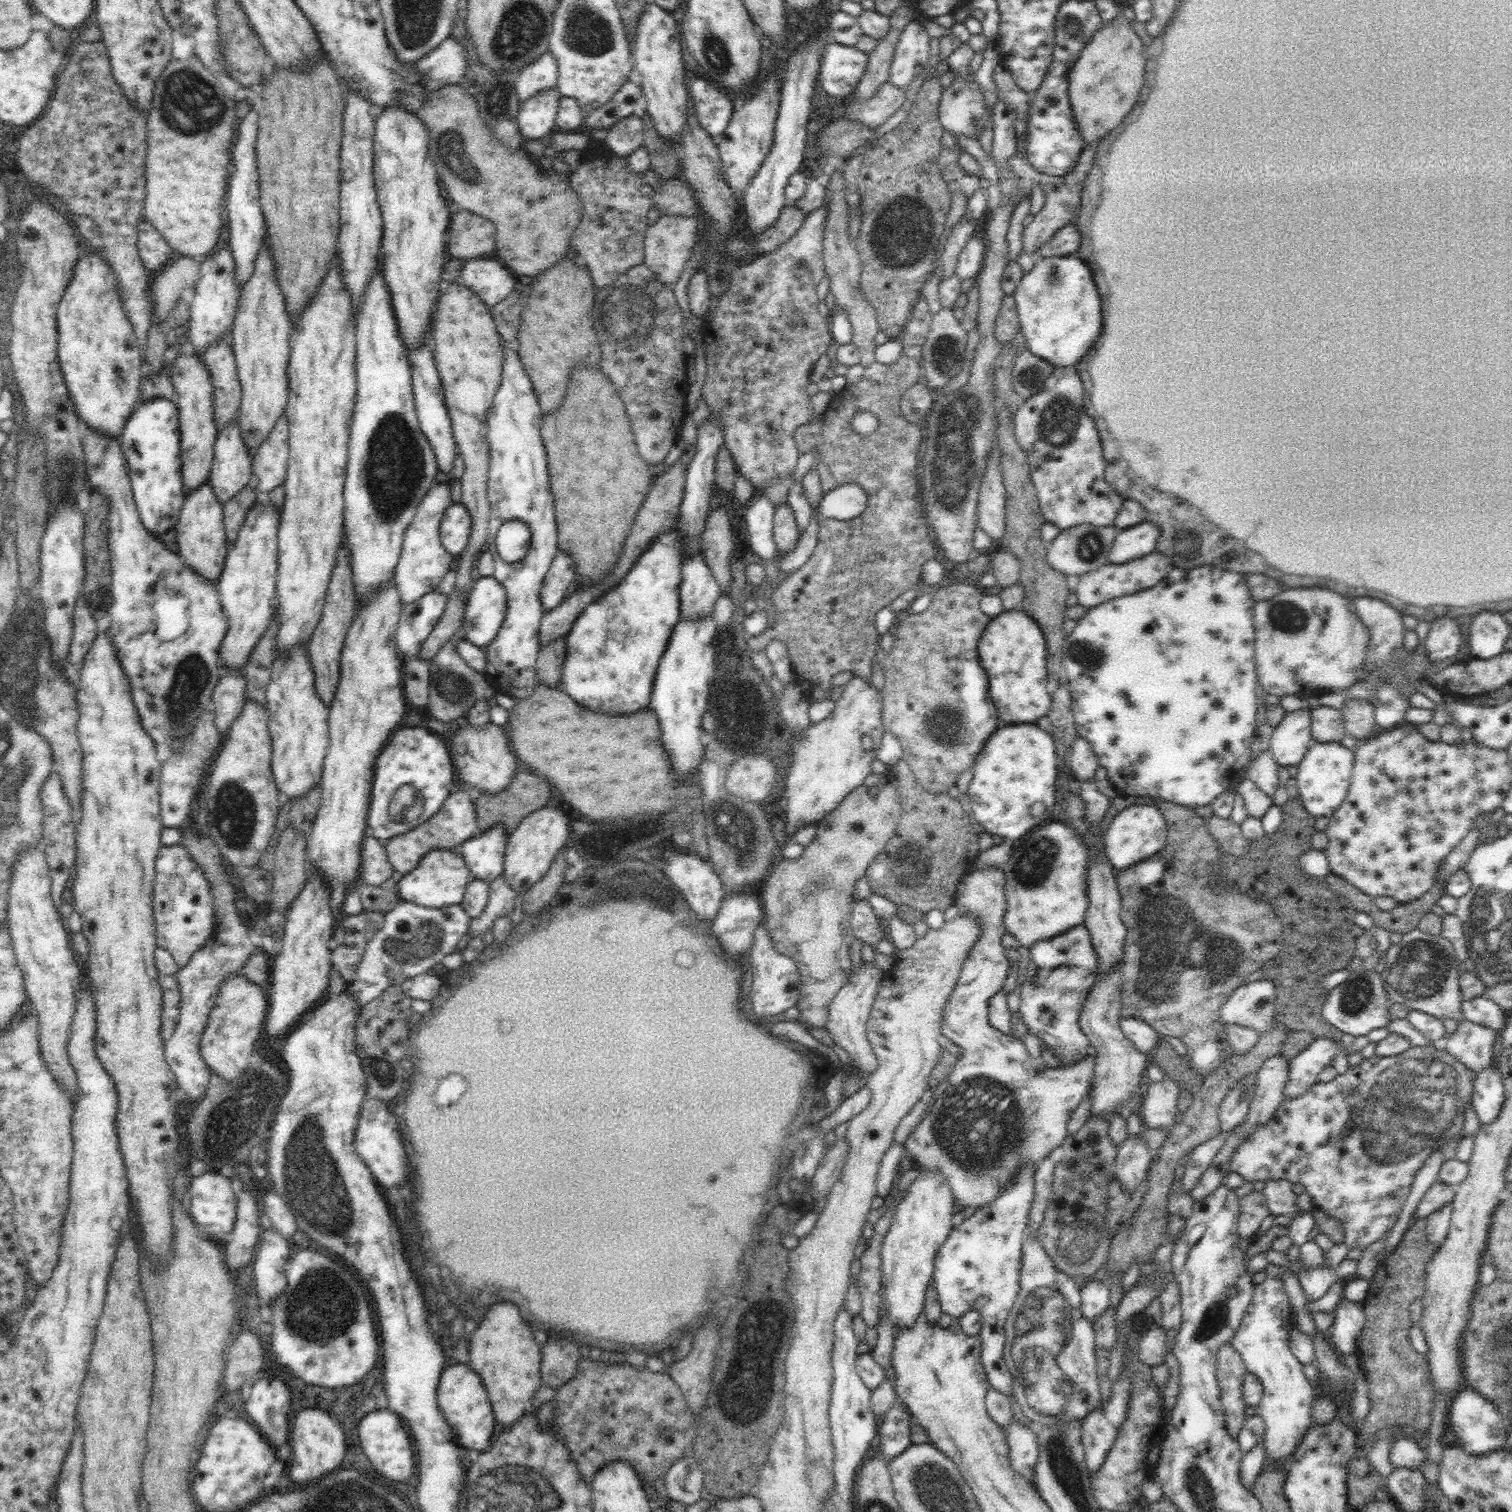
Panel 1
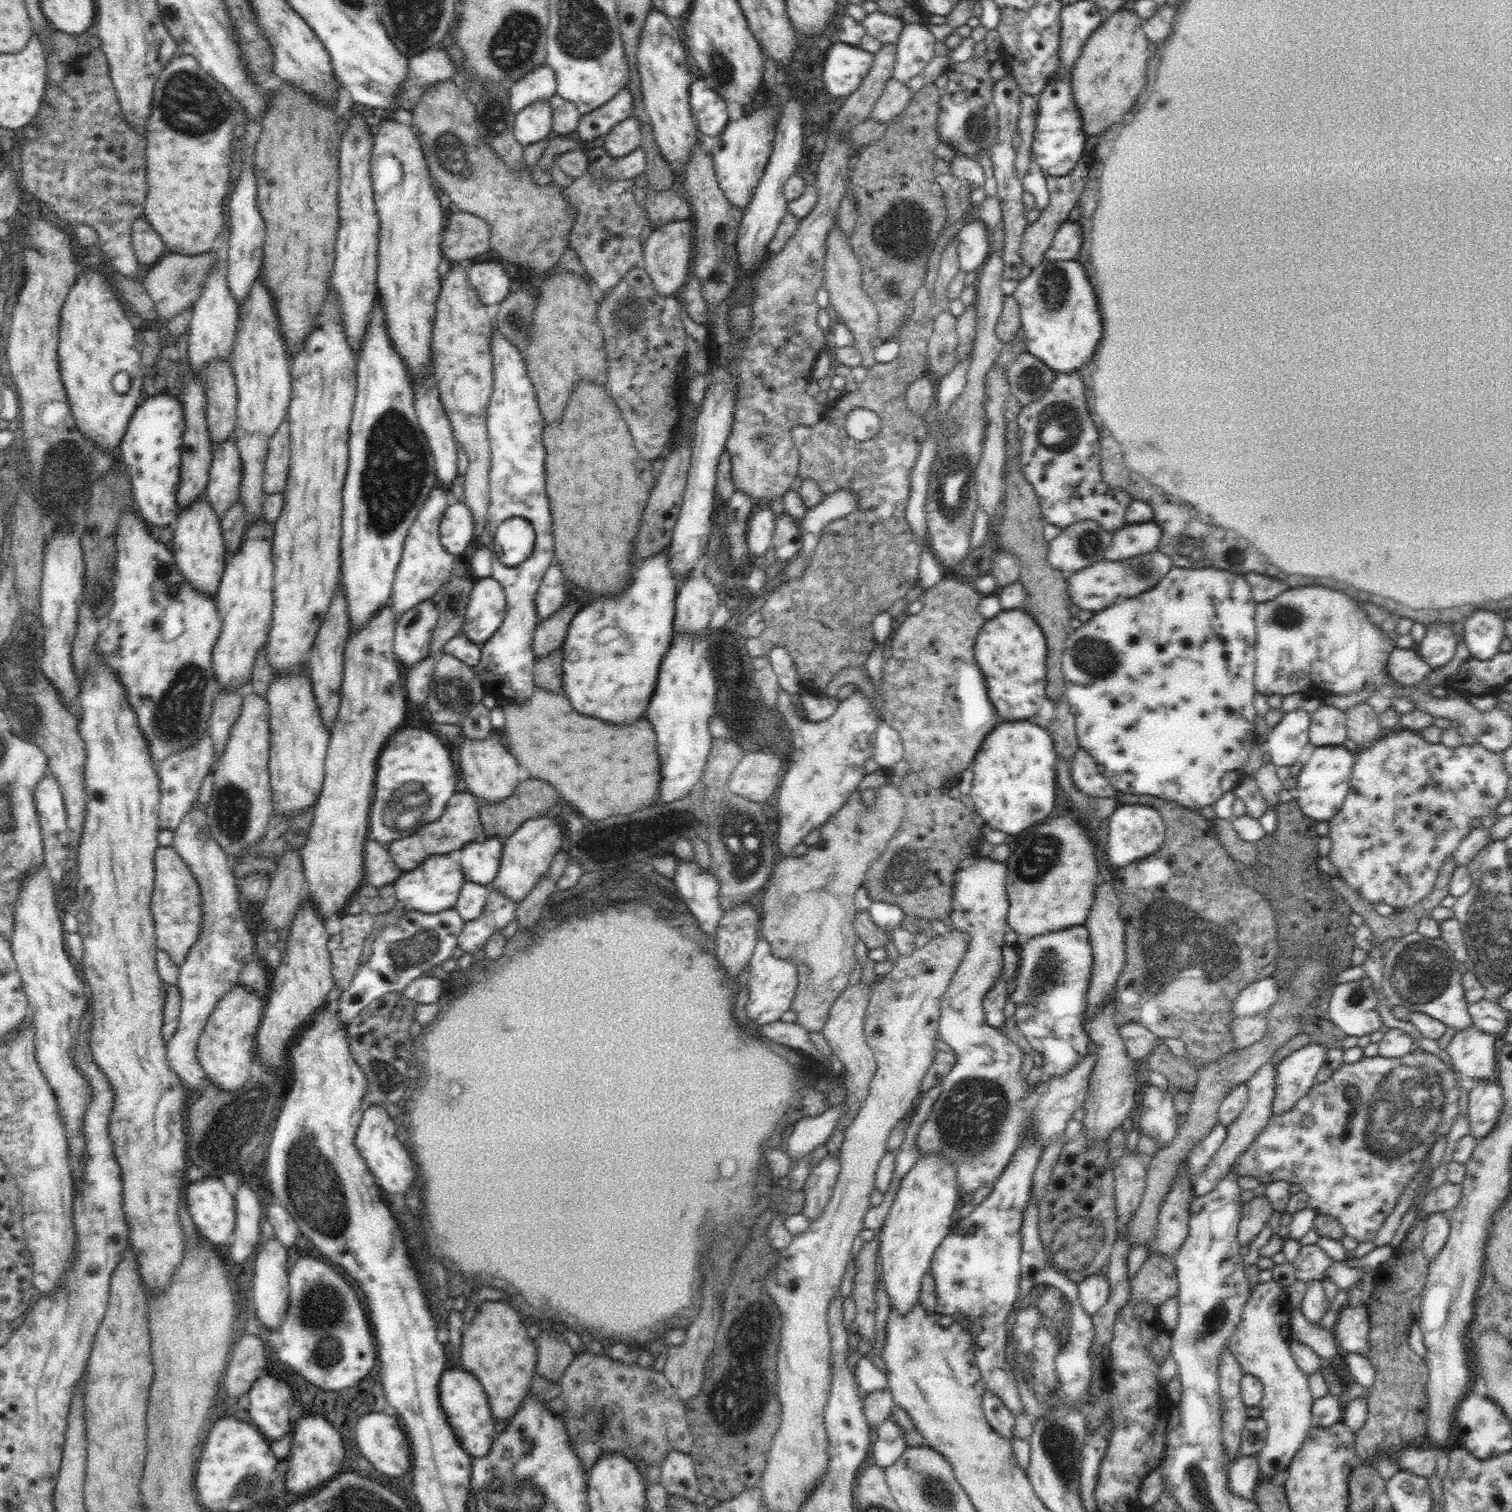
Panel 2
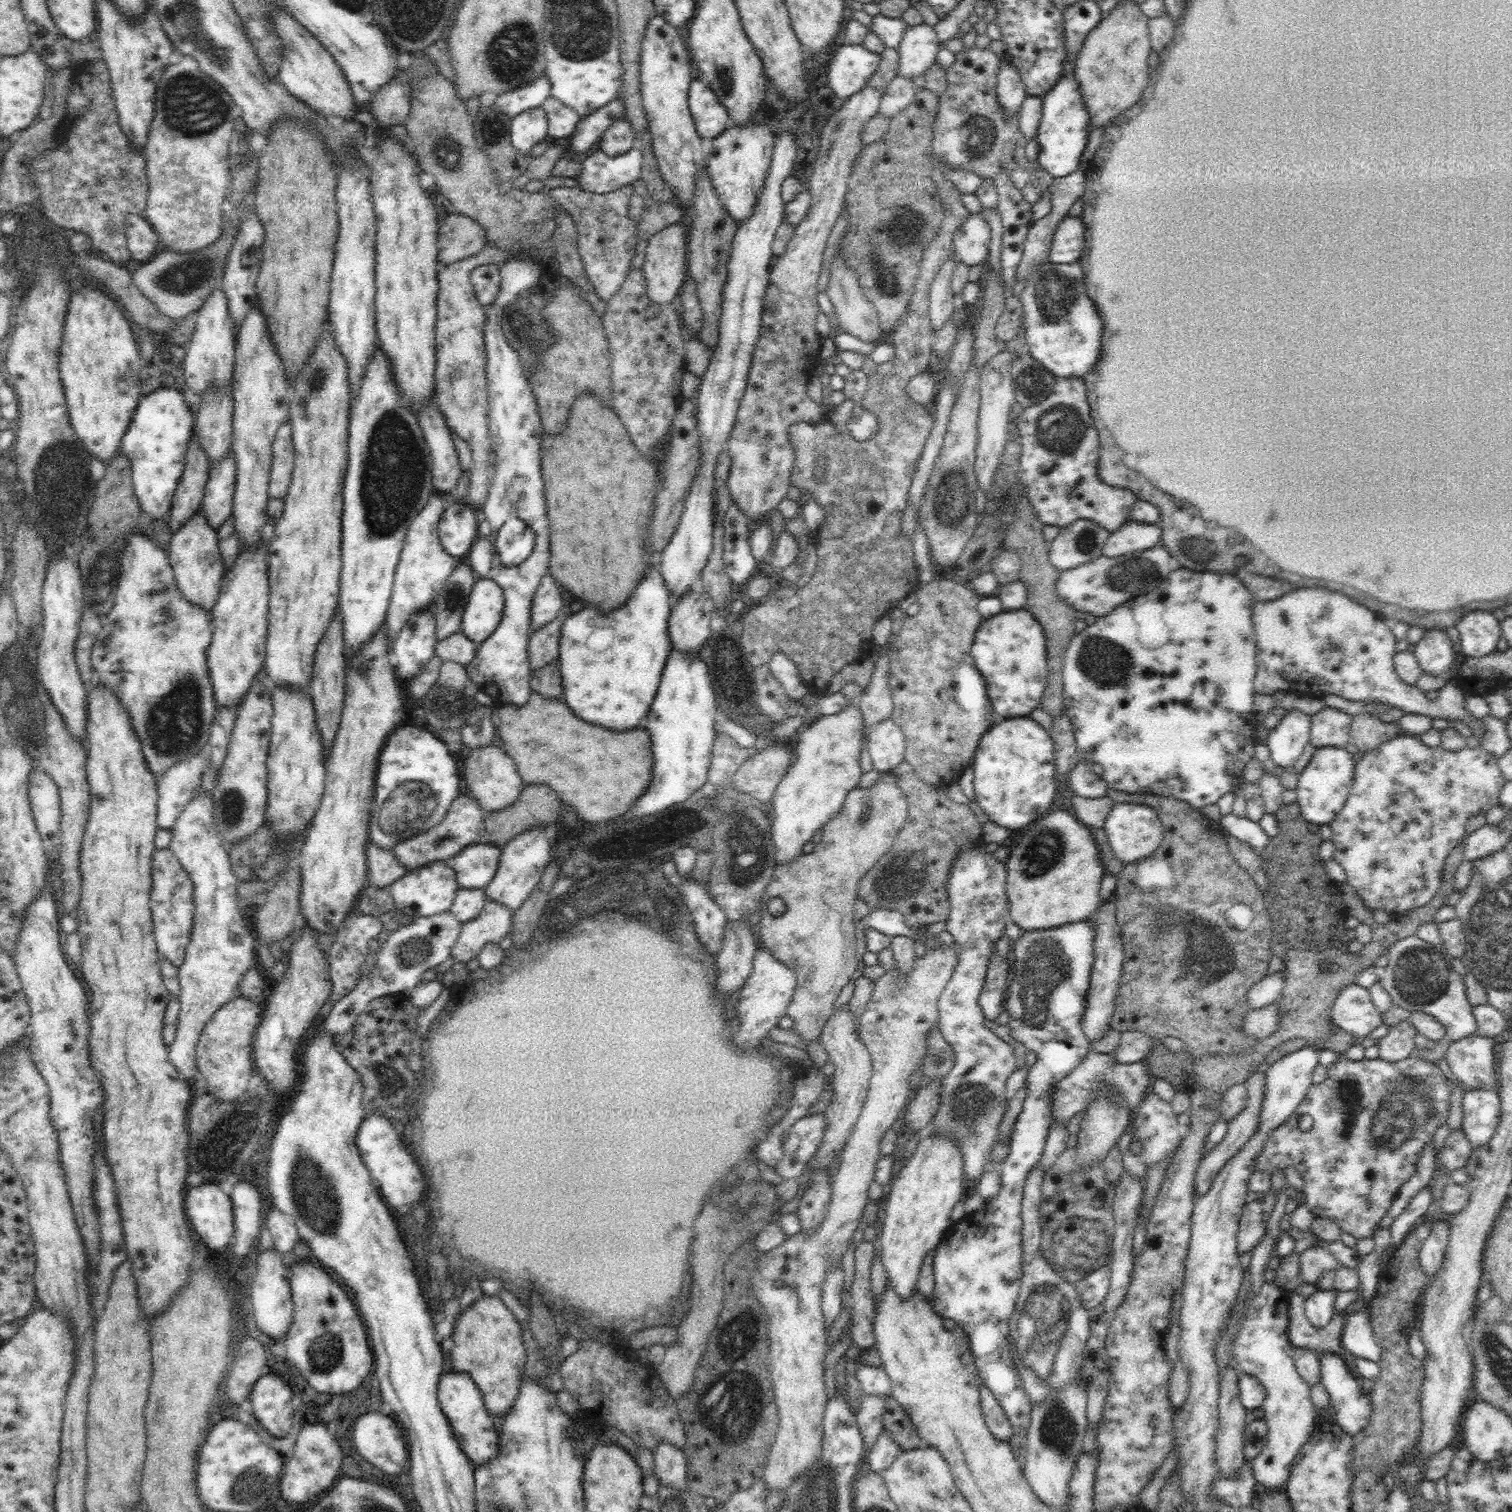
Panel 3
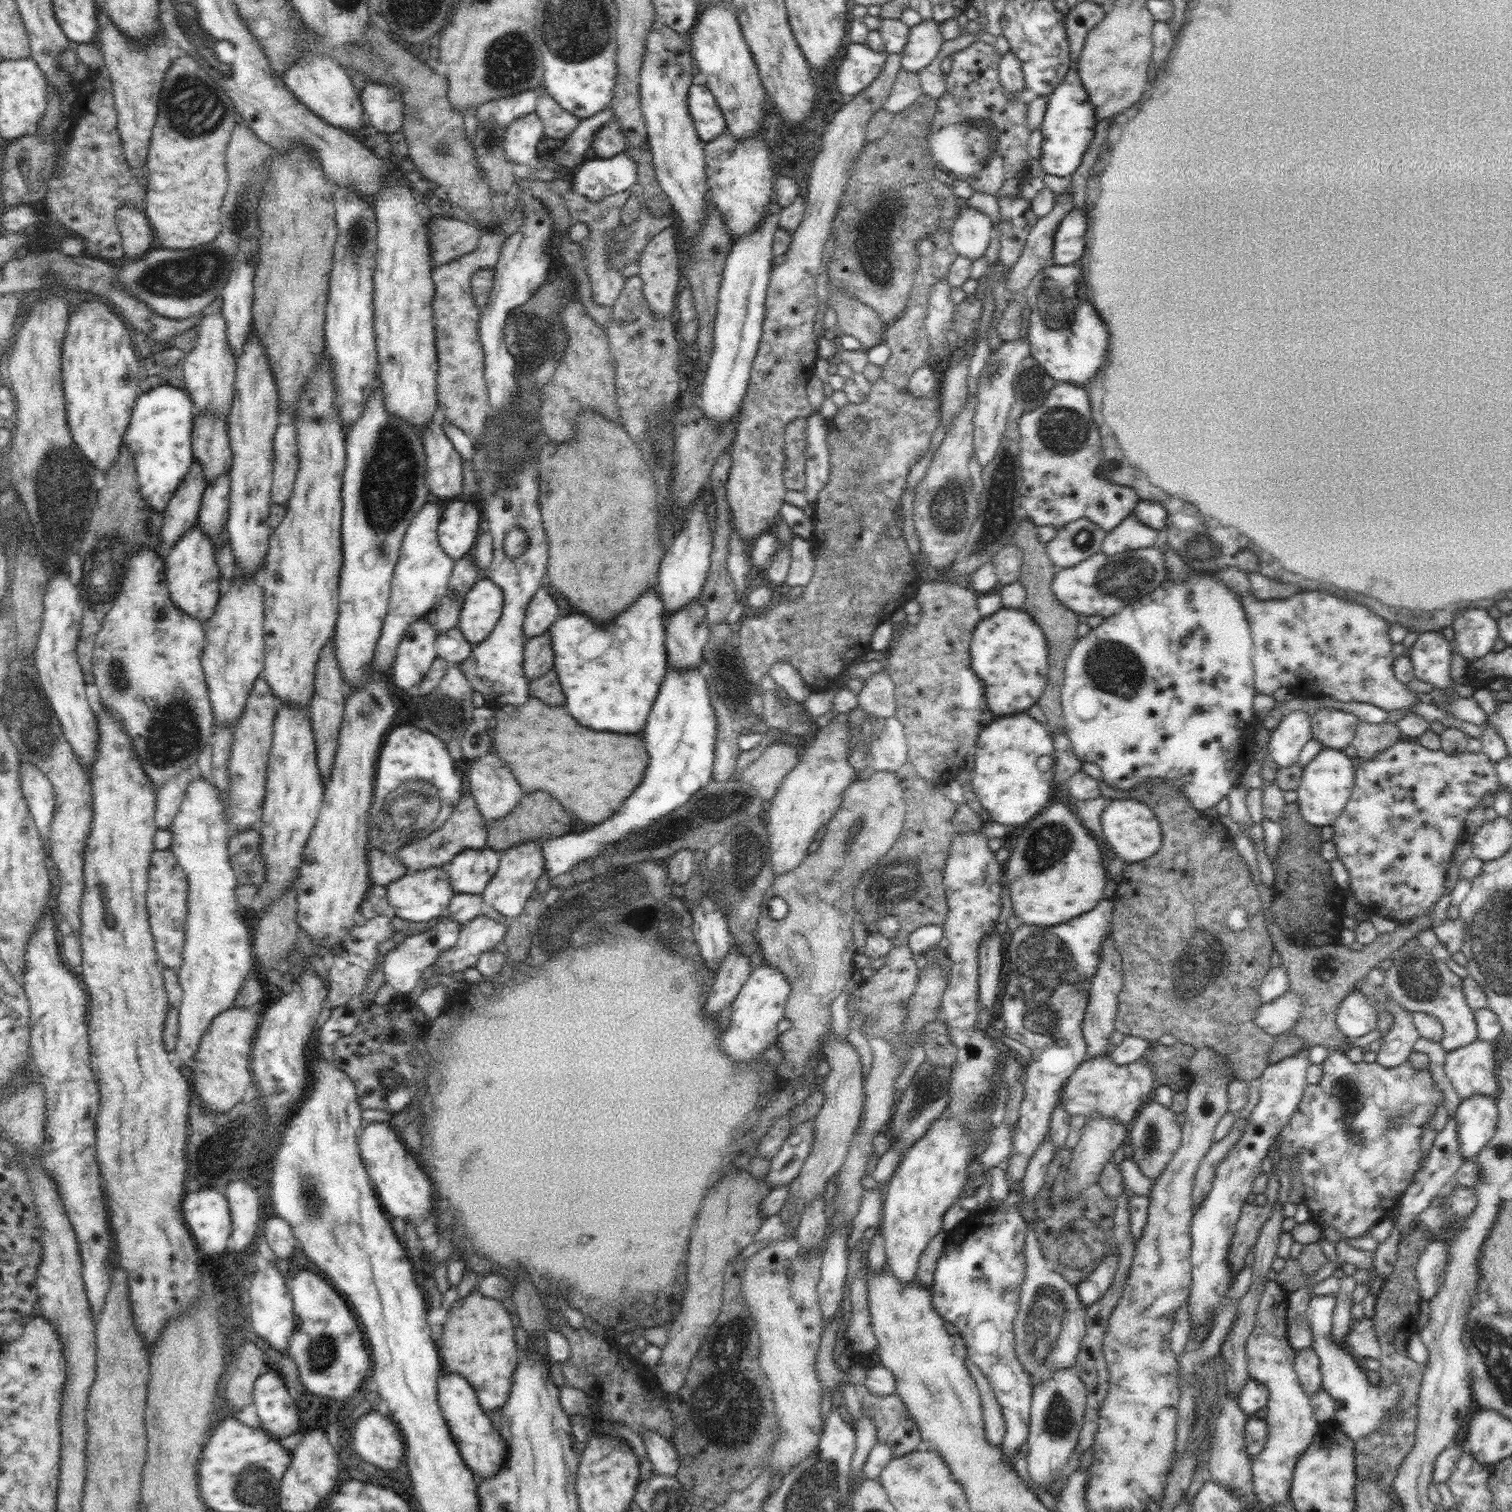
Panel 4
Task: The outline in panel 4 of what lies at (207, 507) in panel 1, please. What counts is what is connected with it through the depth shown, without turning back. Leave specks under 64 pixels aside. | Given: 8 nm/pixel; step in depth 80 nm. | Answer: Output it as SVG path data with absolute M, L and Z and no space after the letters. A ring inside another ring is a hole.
M195 524L176 544L171 546L160 545L157 551L165 560L167 587L172 595L173 603L180 609L207 623L214 614L220 599L220 573L216 564L214 541L202 532L199 524Z

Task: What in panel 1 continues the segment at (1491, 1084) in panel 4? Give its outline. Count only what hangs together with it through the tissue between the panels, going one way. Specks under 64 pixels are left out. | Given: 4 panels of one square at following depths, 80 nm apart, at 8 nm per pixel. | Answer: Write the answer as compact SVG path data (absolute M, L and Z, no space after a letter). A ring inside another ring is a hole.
M1464 1018L1448 1037L1445 1052L1455 1056L1466 1068L1475 1073L1493 1065L1494 1042L1497 1030L1476 1024Z

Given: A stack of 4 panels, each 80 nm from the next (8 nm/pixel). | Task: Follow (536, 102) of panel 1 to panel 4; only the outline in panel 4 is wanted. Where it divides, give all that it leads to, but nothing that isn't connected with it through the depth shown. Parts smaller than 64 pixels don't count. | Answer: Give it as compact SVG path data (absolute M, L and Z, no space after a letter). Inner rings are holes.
M536 112L516 118L505 130L503 147L506 158L517 164L532 165L538 158L538 142L545 137Z

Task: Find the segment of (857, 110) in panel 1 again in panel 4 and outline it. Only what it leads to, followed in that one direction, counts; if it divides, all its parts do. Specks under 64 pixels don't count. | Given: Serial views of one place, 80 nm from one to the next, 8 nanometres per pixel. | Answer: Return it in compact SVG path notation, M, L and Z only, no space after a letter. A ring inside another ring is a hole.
M901 69L893 84L889 99L884 103L883 109L891 113L898 113L910 106L921 94L923 88L918 73Z

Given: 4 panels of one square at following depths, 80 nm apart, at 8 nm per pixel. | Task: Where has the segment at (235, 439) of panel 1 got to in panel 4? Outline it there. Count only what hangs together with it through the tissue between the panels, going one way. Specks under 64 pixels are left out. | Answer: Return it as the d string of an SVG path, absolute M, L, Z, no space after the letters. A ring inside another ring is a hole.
M229 472L219 476L215 482L208 482L205 486L197 524L212 541L225 530L229 513L229 496Z

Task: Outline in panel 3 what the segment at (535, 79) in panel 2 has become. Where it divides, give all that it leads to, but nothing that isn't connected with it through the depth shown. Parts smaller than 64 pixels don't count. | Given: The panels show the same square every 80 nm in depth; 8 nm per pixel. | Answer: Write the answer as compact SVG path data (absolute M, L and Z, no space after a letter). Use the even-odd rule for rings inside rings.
M543 74L540 78L512 88L508 92L499 94L495 99L493 106L498 111L506 114L506 117L514 119L522 112L542 106L542 103L550 95L551 84L547 74Z

